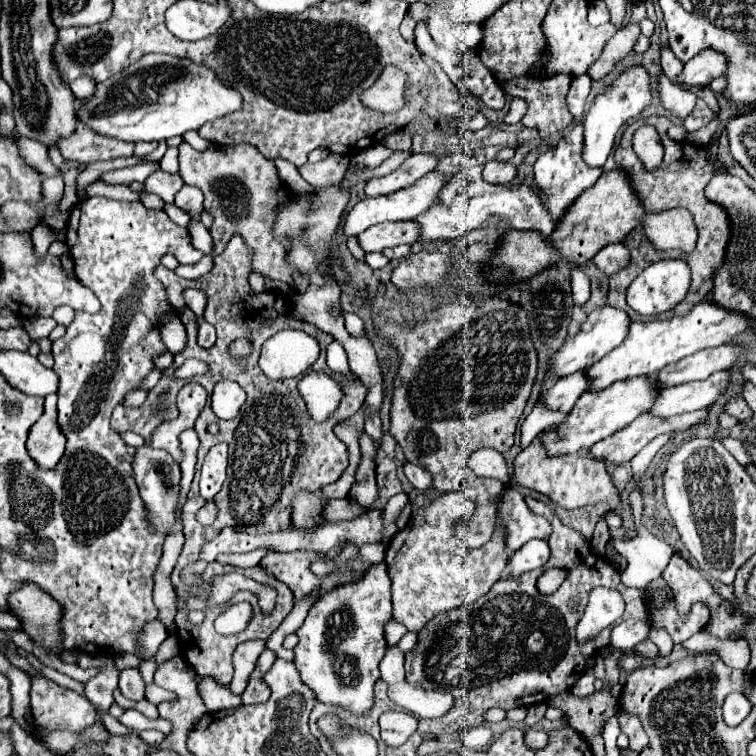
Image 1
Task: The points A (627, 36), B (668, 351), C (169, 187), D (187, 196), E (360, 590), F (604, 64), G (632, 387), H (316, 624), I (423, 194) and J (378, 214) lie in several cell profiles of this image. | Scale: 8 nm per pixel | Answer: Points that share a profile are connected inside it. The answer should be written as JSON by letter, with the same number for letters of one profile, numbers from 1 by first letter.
{"A":1,"B":2,"C":3,"D":4,"E":5,"F":1,"G":6,"H":5,"I":7,"J":7}

